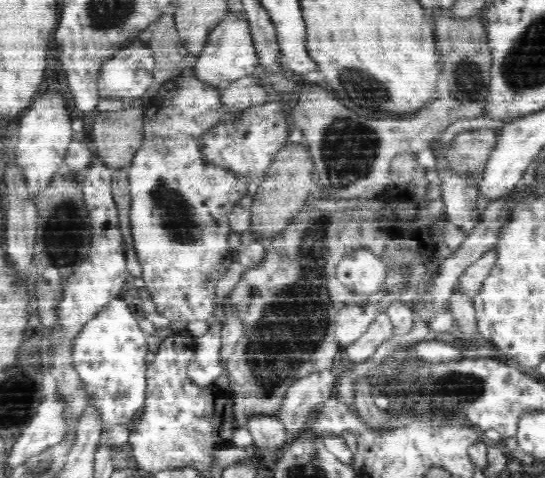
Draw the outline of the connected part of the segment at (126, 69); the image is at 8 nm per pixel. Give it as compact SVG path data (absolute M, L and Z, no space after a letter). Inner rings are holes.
M140 40L132 42L130 46L120 49L111 59L101 64L98 73L99 96L116 98L127 105L135 99L142 98L149 91L149 87L153 88L154 67L153 52L148 44Z

